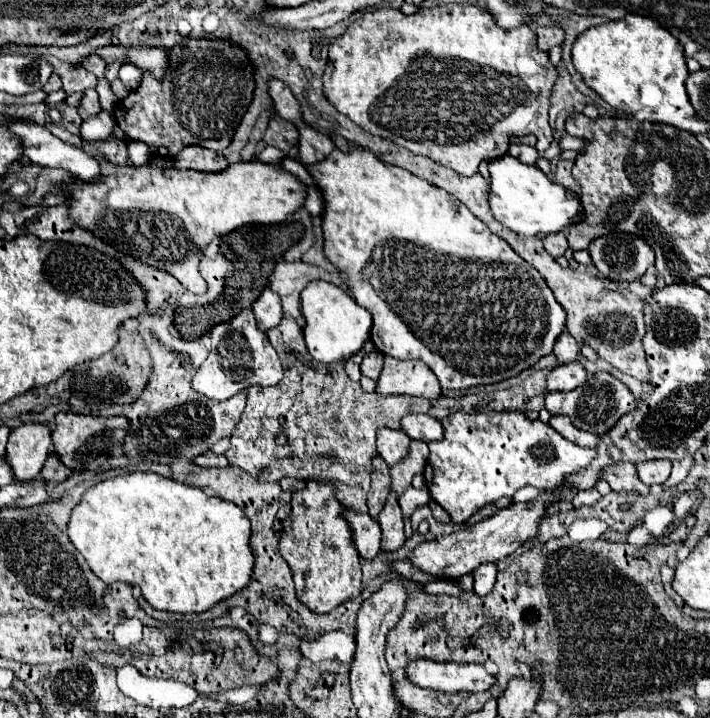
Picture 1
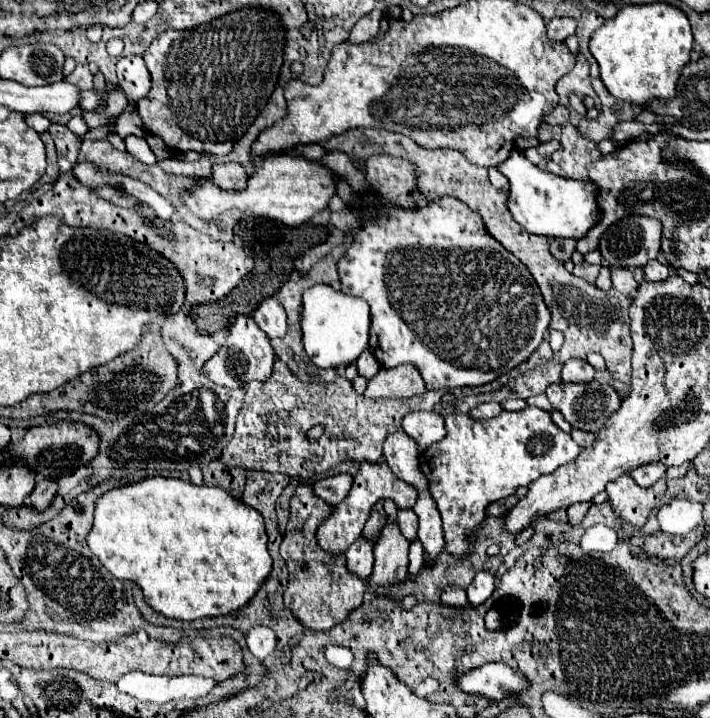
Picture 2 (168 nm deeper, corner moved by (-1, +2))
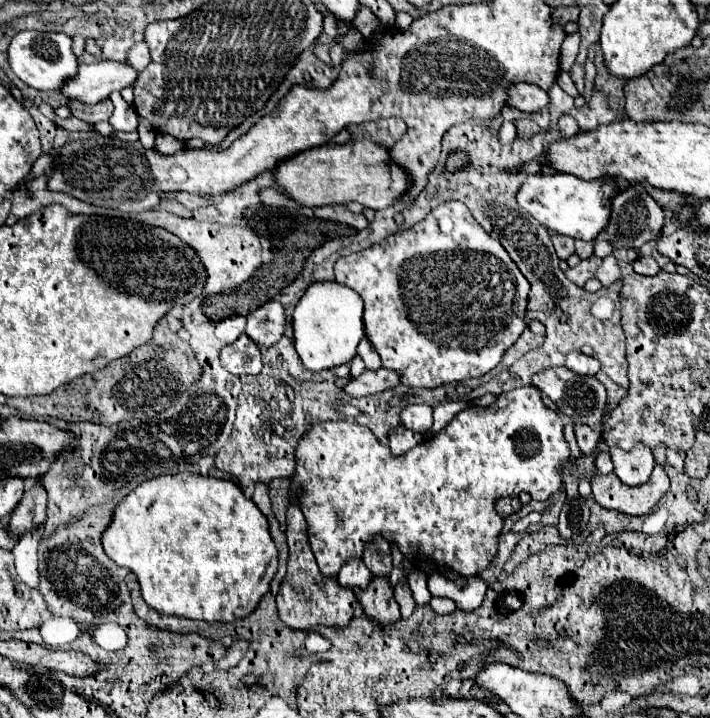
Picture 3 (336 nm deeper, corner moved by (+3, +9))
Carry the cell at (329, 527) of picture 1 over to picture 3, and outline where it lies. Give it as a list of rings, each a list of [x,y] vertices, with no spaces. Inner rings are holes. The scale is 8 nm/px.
[[[300,497],[292,499],[288,505],[286,513],[286,541],[290,547],[290,557],[288,557],[288,573],[284,581],[280,583],[280,591],[276,595],[278,603],[278,615],[280,619],[292,627],[292,629],[312,629],[316,625],[330,625],[330,627],[344,627],[354,615],[356,607],[356,595],[352,589],[342,587],[336,577],[324,577],[318,569],[318,563],[314,559],[314,553],[308,545],[308,535],[306,535],[306,521],[300,511]]]

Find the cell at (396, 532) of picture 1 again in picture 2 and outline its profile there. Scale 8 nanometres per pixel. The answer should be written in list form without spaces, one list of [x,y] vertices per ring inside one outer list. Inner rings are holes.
[[[390,524],[382,530],[378,544],[374,546],[374,572],[368,578],[368,584],[376,588],[390,588],[402,584],[408,572],[408,548],[410,542],[402,536],[396,524]]]

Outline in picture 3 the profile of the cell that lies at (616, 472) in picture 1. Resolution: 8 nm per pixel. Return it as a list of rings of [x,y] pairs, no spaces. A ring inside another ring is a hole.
[[[656,465],[650,481],[640,487],[630,487],[620,483],[616,473],[596,475],[590,481],[590,485],[592,485],[592,499],[602,507],[642,517],[648,515],[658,503],[658,499],[670,489],[670,479],[662,469],[662,465]]]

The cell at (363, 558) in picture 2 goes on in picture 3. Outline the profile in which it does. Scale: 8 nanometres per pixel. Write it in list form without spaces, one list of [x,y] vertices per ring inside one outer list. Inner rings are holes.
[[[352,557],[350,561],[346,561],[338,573],[338,581],[344,587],[362,587],[368,585],[368,581],[372,579],[370,569],[364,565],[362,557]]]

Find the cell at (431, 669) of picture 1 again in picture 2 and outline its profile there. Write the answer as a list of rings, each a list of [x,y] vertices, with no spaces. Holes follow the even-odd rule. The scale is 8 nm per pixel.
[[[490,662],[464,674],[458,680],[458,686],[468,694],[480,694],[488,700],[500,702],[510,694],[520,694],[522,690],[526,690],[530,682],[514,668],[502,662]]]

